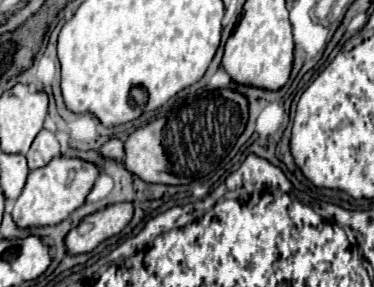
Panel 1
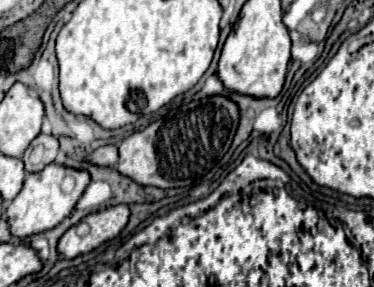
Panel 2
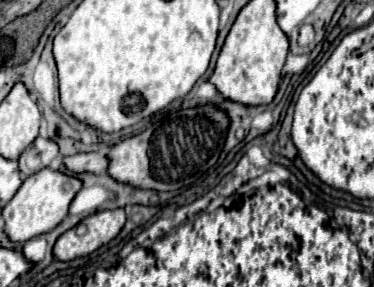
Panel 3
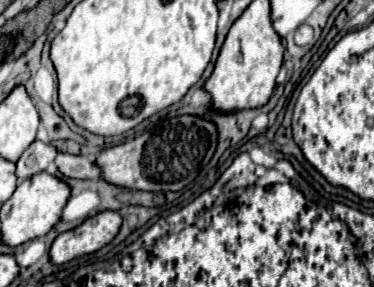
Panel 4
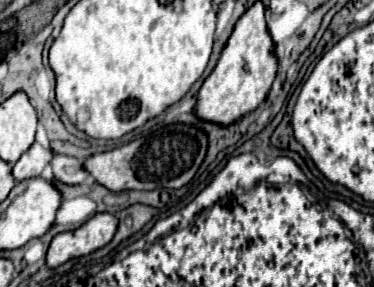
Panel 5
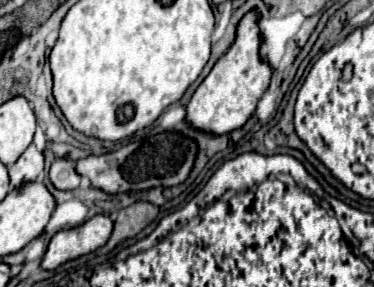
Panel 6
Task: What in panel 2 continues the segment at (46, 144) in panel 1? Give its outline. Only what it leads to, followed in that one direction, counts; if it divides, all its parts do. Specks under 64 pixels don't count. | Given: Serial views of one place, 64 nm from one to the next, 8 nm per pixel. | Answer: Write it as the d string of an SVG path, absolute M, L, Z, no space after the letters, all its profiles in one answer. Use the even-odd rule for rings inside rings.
M38 134L22 158L26 164L26 172L28 174L40 172L44 166L54 162L56 154L58 154L58 140L50 134Z

